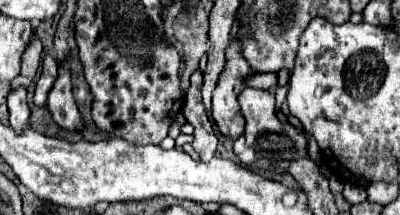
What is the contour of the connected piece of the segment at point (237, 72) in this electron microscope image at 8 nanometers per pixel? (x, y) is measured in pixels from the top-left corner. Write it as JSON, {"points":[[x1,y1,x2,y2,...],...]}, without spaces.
{"points":[[234,37,228,51,226,51,226,69,214,89,212,97,212,119,218,131,228,139,238,139,244,133,244,117,238,105,238,93,246,87,244,75,254,73,246,59,240,53,242,43]]}

